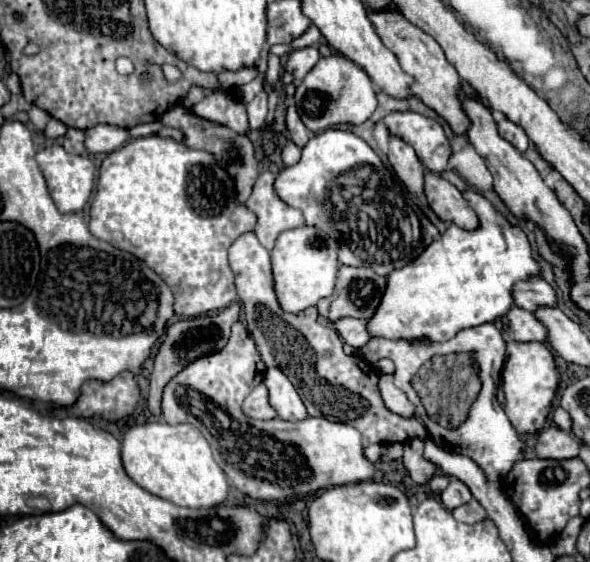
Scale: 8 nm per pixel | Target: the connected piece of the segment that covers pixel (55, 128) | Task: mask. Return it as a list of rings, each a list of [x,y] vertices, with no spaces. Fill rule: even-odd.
[[[51,119],[47,123],[47,129],[45,129],[45,135],[51,137],[51,139],[57,139],[57,137],[63,137],[67,133],[67,127],[63,123],[59,123],[57,119]]]

